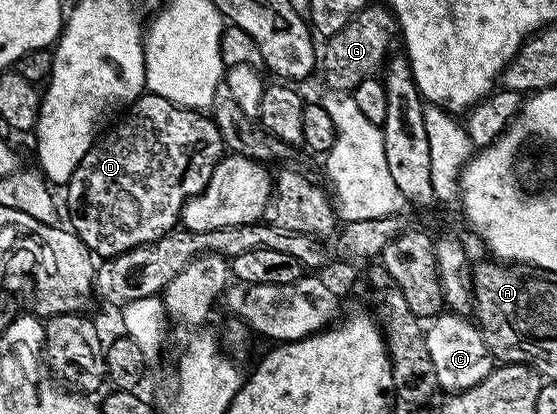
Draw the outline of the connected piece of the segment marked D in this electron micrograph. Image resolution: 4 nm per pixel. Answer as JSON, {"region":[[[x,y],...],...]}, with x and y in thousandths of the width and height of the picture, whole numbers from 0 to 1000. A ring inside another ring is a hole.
{"region":[[[264,220],[260,227],[250,232],[232,261],[224,263],[217,287],[219,285],[221,290],[215,292],[212,302],[206,297],[189,326],[169,341],[167,353],[158,362],[158,372],[151,372],[151,382],[144,382],[144,401],[136,401],[126,442],[117,447],[115,454],[115,464],[118,464],[118,493],[126,500],[124,548],[147,577],[151,594],[162,601],[163,611],[176,623],[214,618],[230,604],[248,599],[253,589],[280,585],[289,570],[302,570],[307,560],[314,558],[323,541],[327,502],[345,476],[359,471],[368,452],[373,449],[381,415],[388,411],[391,389],[397,386],[402,374],[402,350],[395,314],[386,304],[382,287],[379,287],[368,268],[327,261],[320,251],[302,246],[302,237],[287,237],[278,222]]]}

